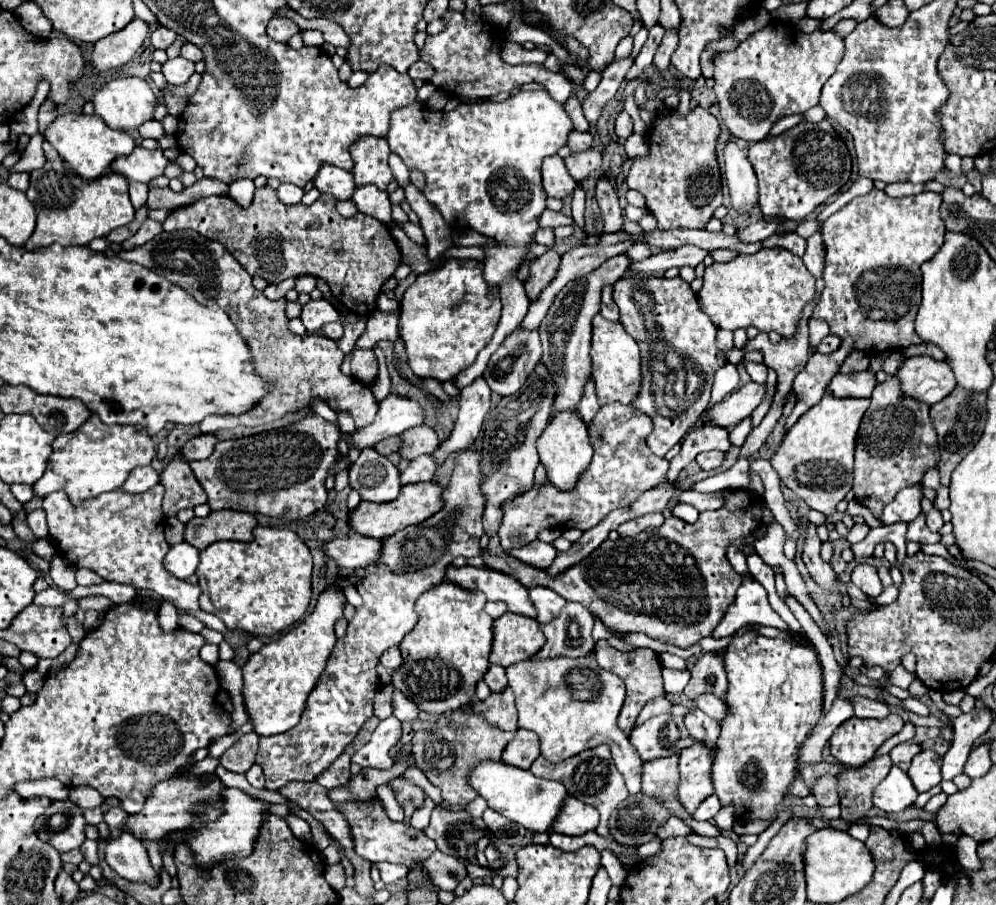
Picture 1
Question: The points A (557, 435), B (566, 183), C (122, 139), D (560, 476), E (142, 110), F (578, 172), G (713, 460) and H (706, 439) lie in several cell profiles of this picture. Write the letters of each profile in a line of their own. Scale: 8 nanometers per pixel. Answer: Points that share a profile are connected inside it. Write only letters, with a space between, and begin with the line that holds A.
A D
B
C
E
F
G
H

